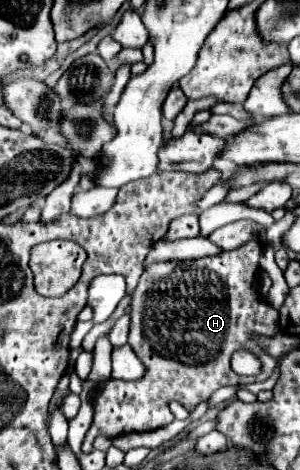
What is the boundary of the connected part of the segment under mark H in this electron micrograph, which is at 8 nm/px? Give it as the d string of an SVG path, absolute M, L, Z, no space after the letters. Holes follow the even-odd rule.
M248 240L246 244L242 244L240 248L236 250L230 250L230 252L224 252L224 254L216 254L216 256L208 256L208 258L198 258L198 260L186 260L186 262L160 262L160 264L154 264L154 266L148 266L138 282L138 288L136 288L136 300L134 300L134 312L132 312L132 330L130 330L130 346L134 348L136 352L136 340L144 340L138 348L138 358L148 366L148 372L144 378L136 380L136 382L124 382L124 380L114 380L110 378L104 388L96 394L94 398L94 418L92 418L92 424L88 428L88 434L82 442L82 452L92 452L92 442L96 436L104 434L104 436L120 436L120 434L128 434L128 432L150 432L150 430L156 430L156 428L162 428L164 424L170 424L172 422L172 412L168 410L168 400L178 400L182 402L188 410L192 410L196 404L200 404L202 400L208 400L212 392L216 392L218 388L222 386L234 386L234 384L250 384L250 382L260 382L260 380L266 380L272 370L276 368L276 362L274 358L270 358L254 340L250 340L250 330L254 332L260 332L260 334L274 334L276 328L278 328L278 310L274 310L268 302L264 302L256 290L252 288L252 282L256 280L256 274L260 270L260 256L262 256L262 244L258 240ZM236 350L250 350L252 354L256 354L262 362L262 370L258 376L238 376L232 372L230 368L230 358Z

